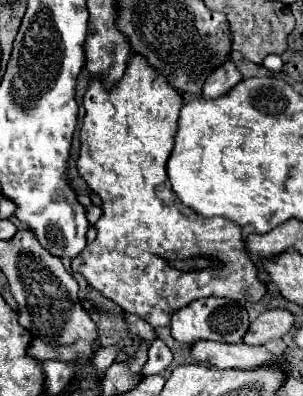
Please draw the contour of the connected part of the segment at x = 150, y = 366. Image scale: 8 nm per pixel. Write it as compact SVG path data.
M156 339L152 341L150 349L148 349L148 361L142 369L142 375L156 375L156 373L162 373L164 369L168 369L168 365L172 363L172 353L170 349L166 347L164 341Z

